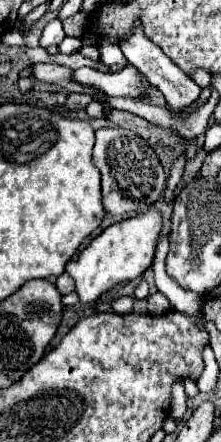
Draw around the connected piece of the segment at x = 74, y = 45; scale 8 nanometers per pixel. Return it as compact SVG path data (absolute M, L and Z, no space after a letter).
M64 37L64 41L58 45L58 53L66 53L72 55L82 47L82 41L78 37Z

